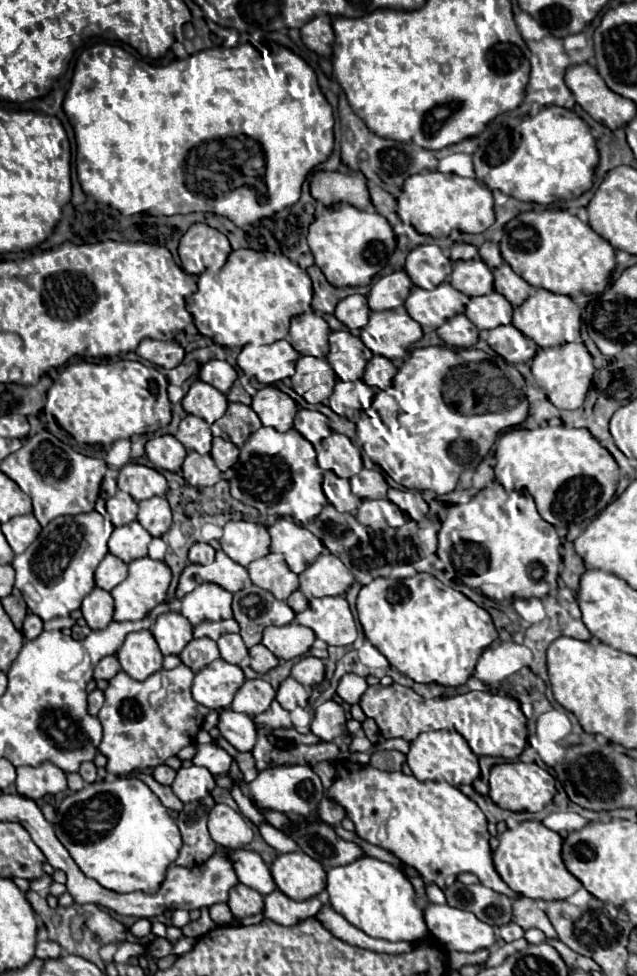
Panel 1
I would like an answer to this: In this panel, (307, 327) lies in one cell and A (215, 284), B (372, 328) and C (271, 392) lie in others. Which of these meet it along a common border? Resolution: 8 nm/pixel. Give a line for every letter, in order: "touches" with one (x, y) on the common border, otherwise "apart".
A: touches (292, 318)
B: apart
C: apart

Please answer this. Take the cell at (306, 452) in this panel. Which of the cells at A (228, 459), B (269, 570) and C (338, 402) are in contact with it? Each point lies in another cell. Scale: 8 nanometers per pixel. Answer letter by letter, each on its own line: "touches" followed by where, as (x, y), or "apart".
A: touches (238, 457)
B: apart
C: apart

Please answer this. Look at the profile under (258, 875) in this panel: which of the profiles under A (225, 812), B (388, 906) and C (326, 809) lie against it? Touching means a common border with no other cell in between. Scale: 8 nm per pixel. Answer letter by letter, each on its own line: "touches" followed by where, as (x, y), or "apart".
A: touches (237, 848)
B: apart
C: apart

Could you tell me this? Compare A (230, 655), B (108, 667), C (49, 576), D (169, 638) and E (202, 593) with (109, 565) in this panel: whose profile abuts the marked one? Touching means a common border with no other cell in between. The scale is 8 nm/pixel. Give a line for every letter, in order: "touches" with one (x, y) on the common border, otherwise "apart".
A: apart
B: apart
C: touches (97, 567)
D: apart
E: apart

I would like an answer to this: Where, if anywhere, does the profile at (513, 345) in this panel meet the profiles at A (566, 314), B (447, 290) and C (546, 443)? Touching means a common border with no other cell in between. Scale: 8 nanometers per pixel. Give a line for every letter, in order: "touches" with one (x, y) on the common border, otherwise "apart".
A: touches (525, 335)
B: apart
C: apart

